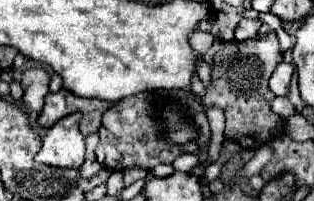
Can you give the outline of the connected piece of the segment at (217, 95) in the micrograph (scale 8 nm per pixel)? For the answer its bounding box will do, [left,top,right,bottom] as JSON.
[205,35,285,149]

